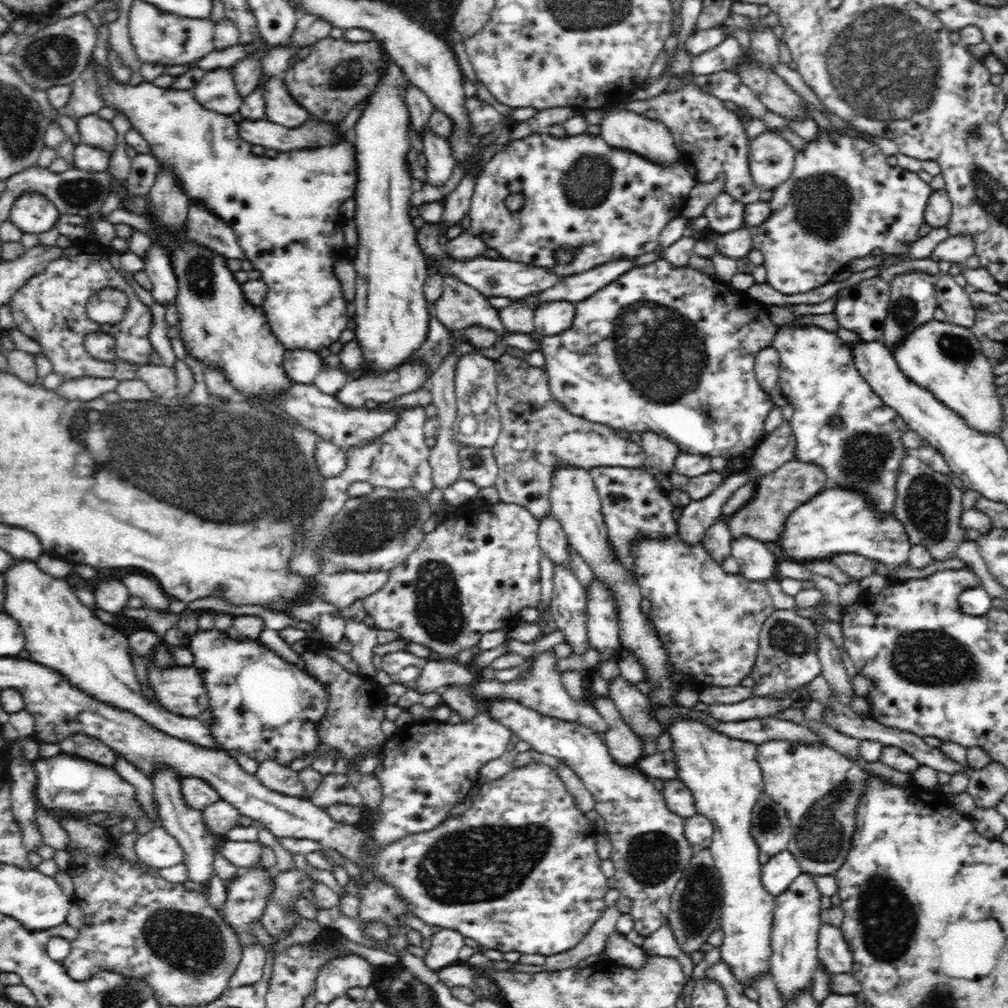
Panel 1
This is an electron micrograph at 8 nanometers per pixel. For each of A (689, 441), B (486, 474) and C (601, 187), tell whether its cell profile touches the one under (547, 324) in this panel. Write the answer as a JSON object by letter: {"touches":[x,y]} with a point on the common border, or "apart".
{"A":{"touches":[564,329]},"B":"apart","C":"apart"}

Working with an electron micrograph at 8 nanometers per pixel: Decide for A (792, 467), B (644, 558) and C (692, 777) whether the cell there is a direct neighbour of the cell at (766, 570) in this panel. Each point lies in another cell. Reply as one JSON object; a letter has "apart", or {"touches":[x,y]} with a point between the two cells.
{"A":{"touches":[751,537]},"B":{"touches":[749,579]},"C":"apart"}

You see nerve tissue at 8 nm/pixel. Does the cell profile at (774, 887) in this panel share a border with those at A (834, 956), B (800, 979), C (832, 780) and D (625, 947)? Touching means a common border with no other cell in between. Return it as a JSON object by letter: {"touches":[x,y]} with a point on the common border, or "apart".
{"A":"apart","B":{"touches":[789,884]},"C":{"touches":[795,859]},"D":"apart"}

